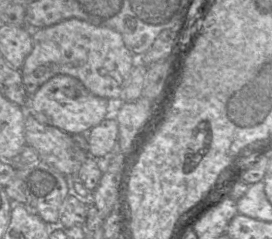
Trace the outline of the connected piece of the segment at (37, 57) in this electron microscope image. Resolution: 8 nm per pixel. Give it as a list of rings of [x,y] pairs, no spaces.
[[[69,18],[52,26],[32,30],[33,49],[20,69],[23,84],[30,95],[58,74],[77,78],[94,95],[111,102],[122,102],[122,92],[128,85],[133,68],[133,53],[126,47],[122,35],[114,29],[96,26],[78,18]]]

